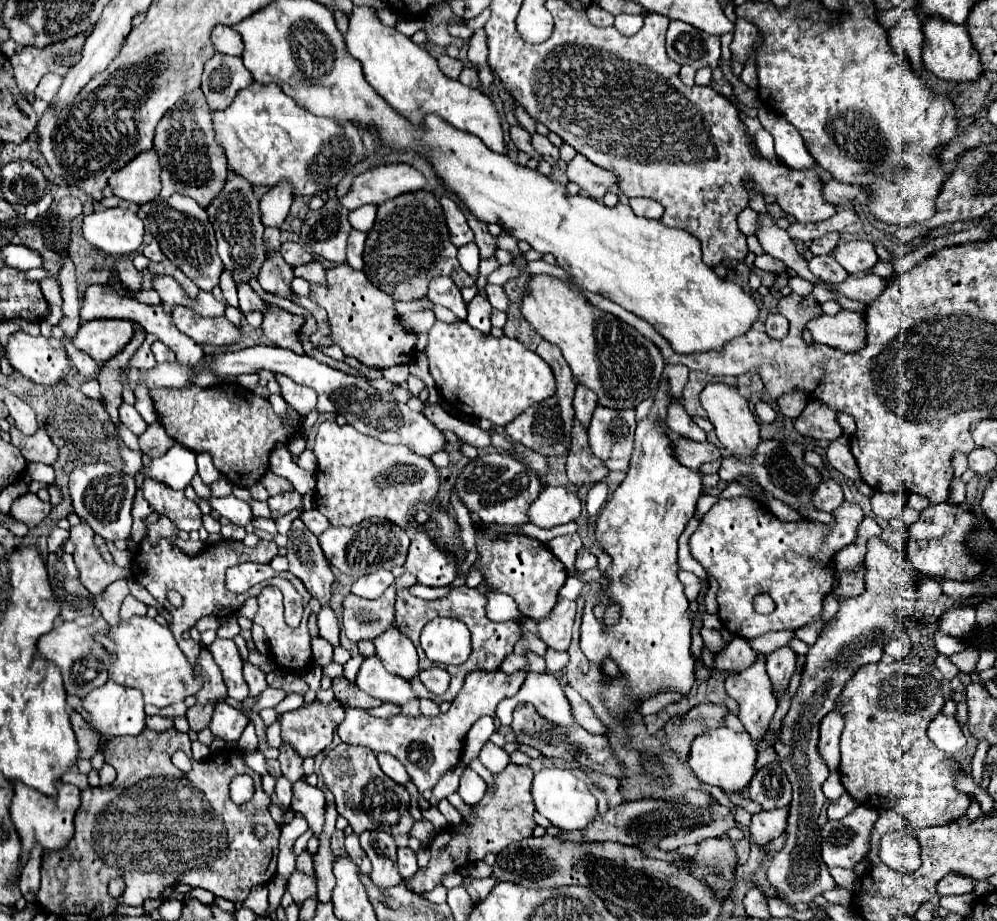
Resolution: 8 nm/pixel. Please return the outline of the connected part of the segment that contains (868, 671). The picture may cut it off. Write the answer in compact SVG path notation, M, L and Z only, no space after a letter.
M894 660L894 662L876 662L876 664L862 666L862 668L846 682L846 686L844 686L844 690L842 690L840 696L842 696L842 712L844 712L844 716L846 716L846 726L844 726L842 738L840 738L840 768L838 768L840 778L842 778L842 784L844 784L846 792L848 792L856 802L866 804L866 806L872 804L876 810L880 810L880 808L894 808L902 818L908 820L906 830L896 832L896 834L884 834L884 836L880 838L880 852L878 852L878 856L880 856L880 860L882 860L886 866L890 866L890 868L894 868L894 870L898 870L898 872L914 872L914 870L918 870L920 864L922 864L922 860L920 860L920 844L918 844L918 838L916 838L916 830L922 830L922 828L926 828L926 826L952 824L954 820L962 818L962 816L966 814L968 806L970 806L968 796L966 796L966 794L960 794L960 792L952 786L952 768L950 768L948 756L942 754L938 748L934 748L934 744L930 744L930 738L926 736L926 728L928 728L930 720L934 720L934 716L936 716L936 714L942 710L942 706L944 706L944 694L942 694L940 682L938 682L932 674L928 674L926 670L922 670L918 664L906 664L906 662L896 662L896 660Z

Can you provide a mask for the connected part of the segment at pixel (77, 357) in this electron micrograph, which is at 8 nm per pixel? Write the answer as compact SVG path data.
M68 344L66 348L68 348L68 354L70 354L72 362L76 364L78 372L80 372L84 378L92 378L92 376L94 376L94 374L100 370L100 366L98 366L98 362L96 362L94 358L86 356L84 352L78 352L78 350L76 350L72 344Z

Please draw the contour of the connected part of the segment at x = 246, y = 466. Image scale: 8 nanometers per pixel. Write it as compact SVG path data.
M218 382L208 388L154 388L150 396L158 420L168 434L194 452L208 452L222 476L242 488L256 484L268 470L272 448L298 432L298 424L286 432L280 416L272 412L270 402L254 396L236 382Z

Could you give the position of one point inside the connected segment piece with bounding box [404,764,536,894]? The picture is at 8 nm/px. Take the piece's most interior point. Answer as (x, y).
(506, 814)

